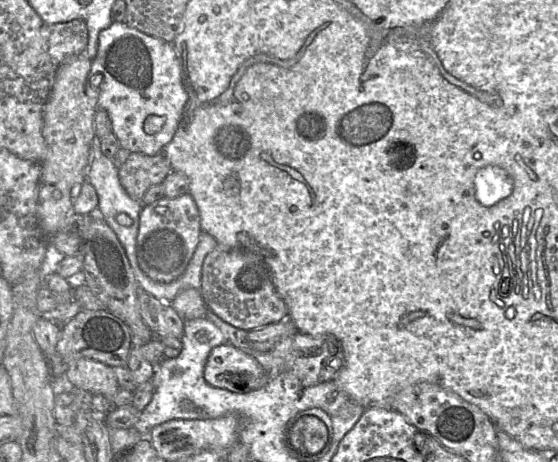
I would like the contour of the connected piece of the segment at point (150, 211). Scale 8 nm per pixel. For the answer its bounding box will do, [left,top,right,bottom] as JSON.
[136,194,201,283]

